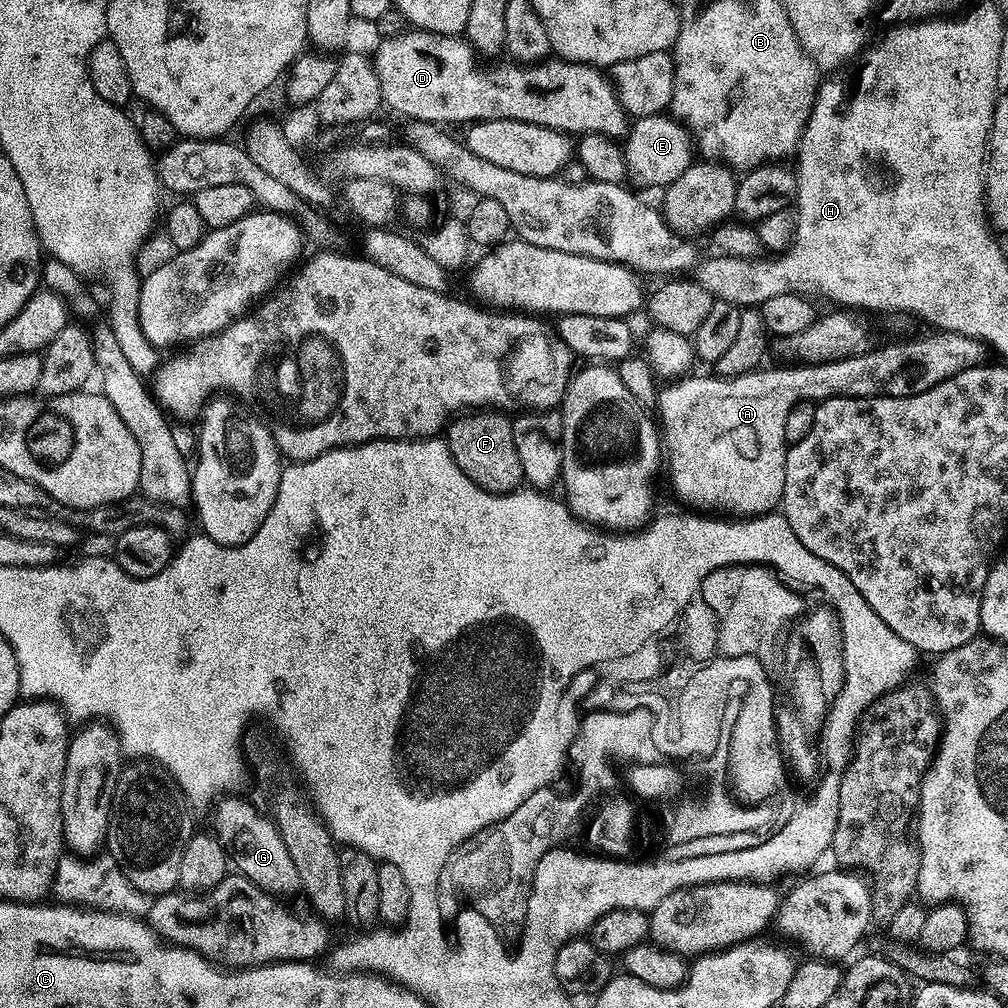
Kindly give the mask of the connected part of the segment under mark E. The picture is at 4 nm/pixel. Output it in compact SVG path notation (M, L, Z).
M668 114L633 119L626 137L624 161L628 176L648 188L663 189L673 184L694 163L694 139L688 128Z

